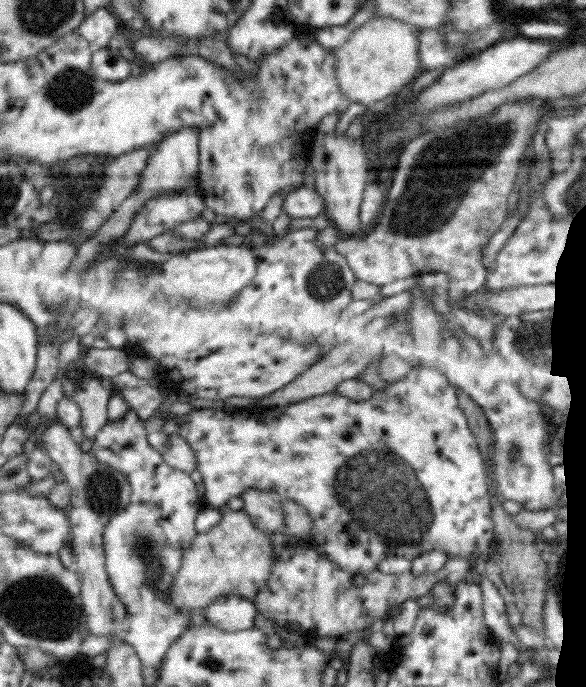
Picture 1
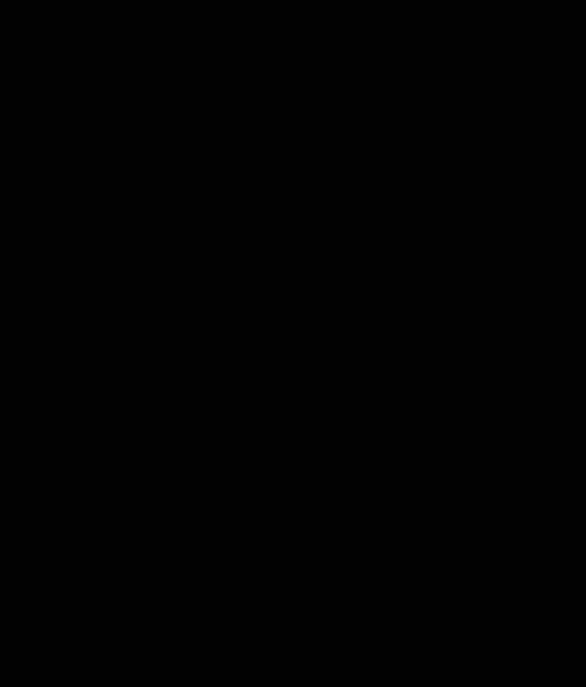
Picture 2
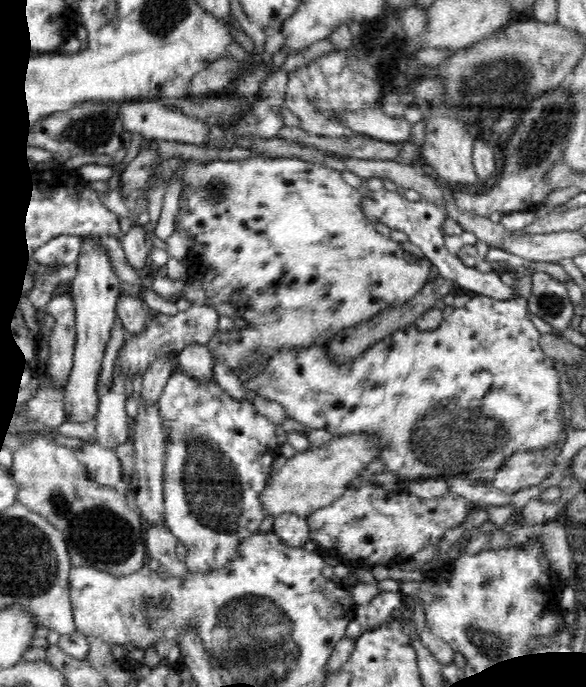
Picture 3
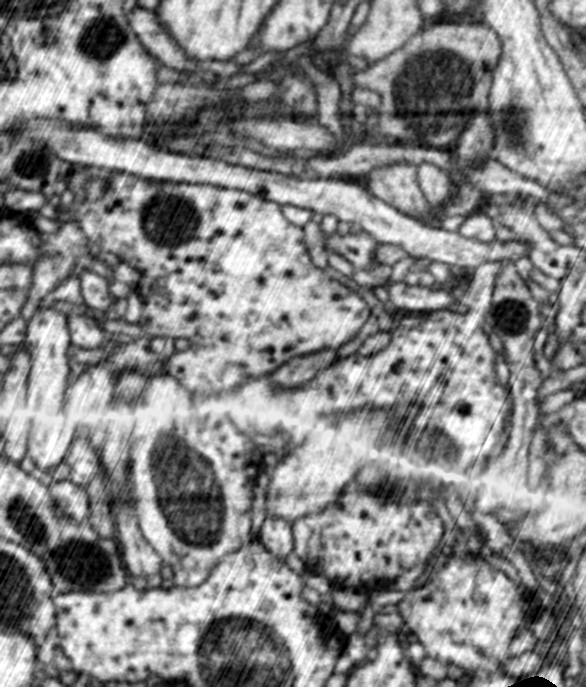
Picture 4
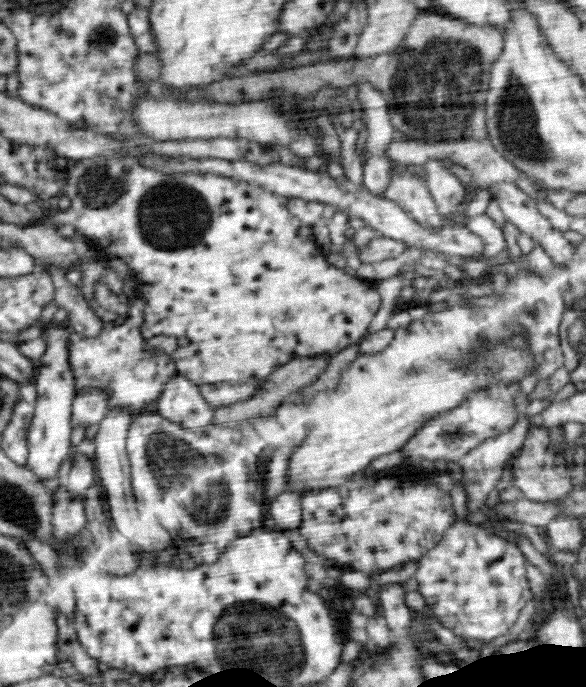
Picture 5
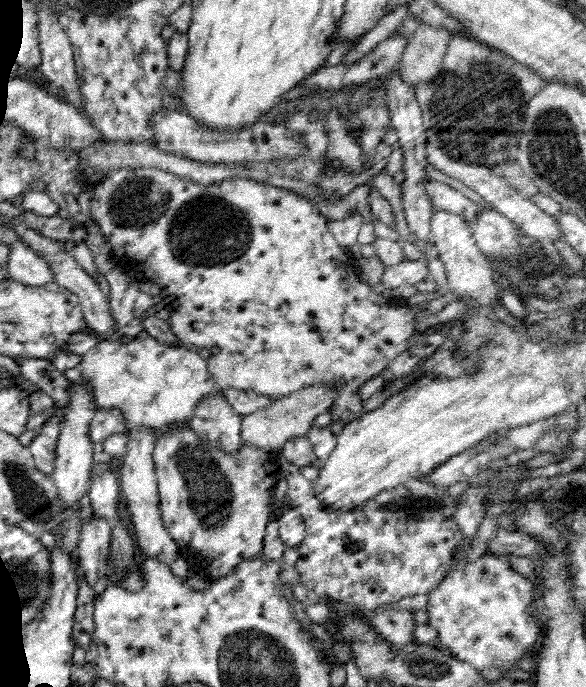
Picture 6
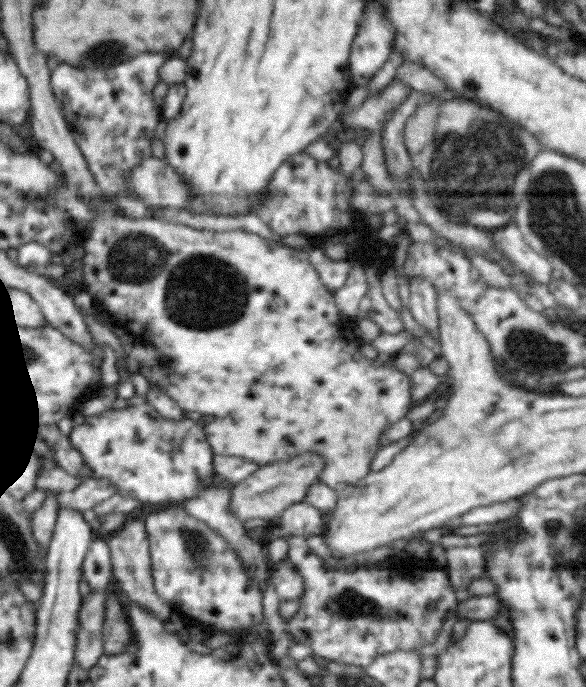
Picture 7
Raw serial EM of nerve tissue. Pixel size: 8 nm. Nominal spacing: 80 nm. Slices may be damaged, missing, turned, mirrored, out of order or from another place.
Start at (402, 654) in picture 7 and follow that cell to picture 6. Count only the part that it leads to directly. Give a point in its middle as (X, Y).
(397, 627)

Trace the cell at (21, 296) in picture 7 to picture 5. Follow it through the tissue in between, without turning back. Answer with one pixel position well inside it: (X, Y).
(7, 262)

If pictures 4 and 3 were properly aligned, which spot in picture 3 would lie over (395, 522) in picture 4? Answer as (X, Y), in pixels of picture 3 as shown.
(410, 510)

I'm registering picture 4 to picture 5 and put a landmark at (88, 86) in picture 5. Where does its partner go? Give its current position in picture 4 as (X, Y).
(84, 89)

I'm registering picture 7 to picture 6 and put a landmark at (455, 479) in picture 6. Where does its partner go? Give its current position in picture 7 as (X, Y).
(452, 540)

